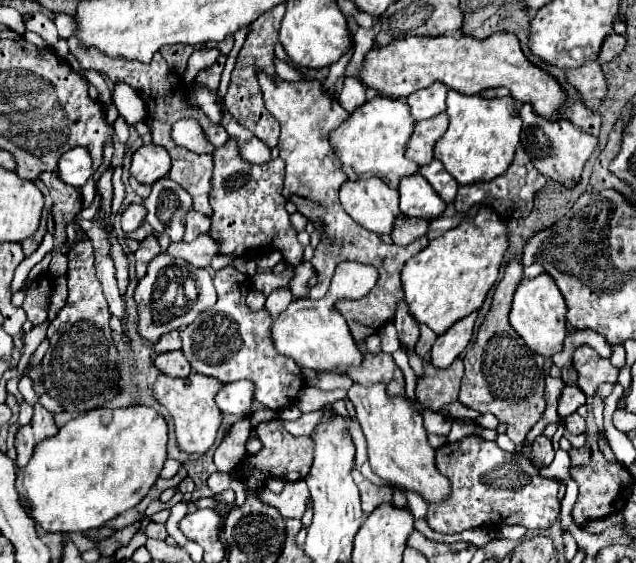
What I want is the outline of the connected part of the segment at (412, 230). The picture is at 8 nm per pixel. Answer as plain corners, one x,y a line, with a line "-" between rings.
400,214
394,222
394,228
392,228
392,242
400,244
400,246
406,246
414,238
424,236
426,232
428,232
428,220
410,218
410,216

